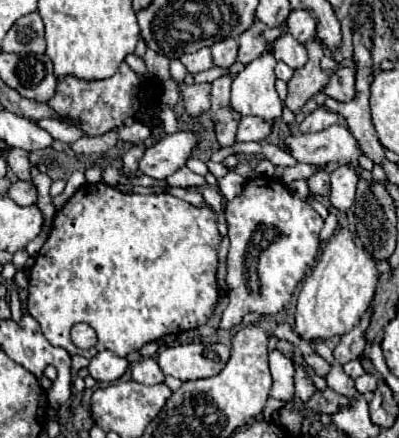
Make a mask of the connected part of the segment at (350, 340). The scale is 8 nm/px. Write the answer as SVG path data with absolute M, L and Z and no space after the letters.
M370 306L368 310L366 310L366 314L360 318L360 324L358 326L354 326L350 332L346 332L344 336L342 336L342 342L334 348L334 358L340 362L340 364L346 364L346 362L350 362L350 360L356 360L360 354L362 354L362 350L364 350L364 346L366 346L366 330L368 330L368 326L370 326L370 318L372 318L372 312L374 312L374 308Z

